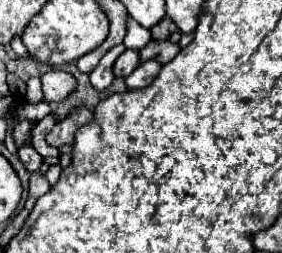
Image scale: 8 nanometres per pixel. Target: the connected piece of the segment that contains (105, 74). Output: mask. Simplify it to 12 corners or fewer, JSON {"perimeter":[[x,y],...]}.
{"perimeter":[[122,43],[102,57],[90,73],[96,91],[104,91],[114,81],[112,65],[124,51]]}

